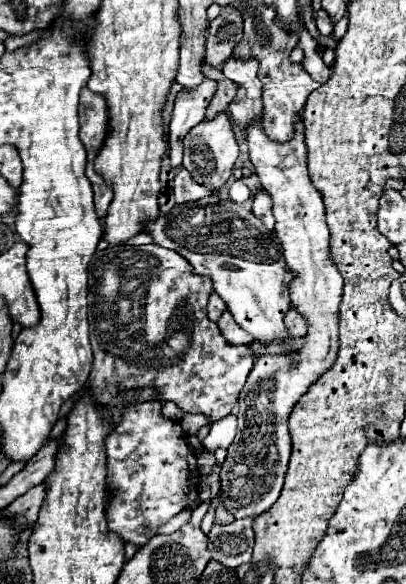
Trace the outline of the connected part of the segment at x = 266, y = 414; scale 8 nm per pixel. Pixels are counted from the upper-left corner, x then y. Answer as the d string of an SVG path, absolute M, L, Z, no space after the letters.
M302 119L290 143L274 143L266 137L262 123L248 127L246 141L250 147L250 161L262 187L274 201L276 227L274 233L282 243L284 257L294 267L296 279L290 285L292 307L306 319L306 343L294 355L264 355L258 357L238 401L238 433L228 449L228 457L220 471L222 491L220 503L234 515L234 519L256 517L268 511L284 483L288 459L292 453L292 439L288 431L288 415L300 397L334 365L338 355L338 309L342 301L340 271L330 255L330 231L326 225L326 209L322 195L312 185L306 167L306 145L302 137Z

